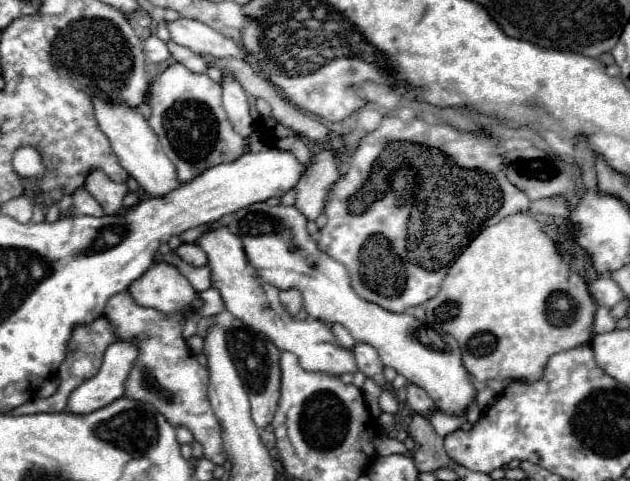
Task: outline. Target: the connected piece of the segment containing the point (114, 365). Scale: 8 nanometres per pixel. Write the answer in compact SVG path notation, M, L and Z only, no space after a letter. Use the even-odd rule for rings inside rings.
M115 341L107 347L99 373L83 381L69 395L69 413L93 413L123 397L125 379L137 357L133 341Z

